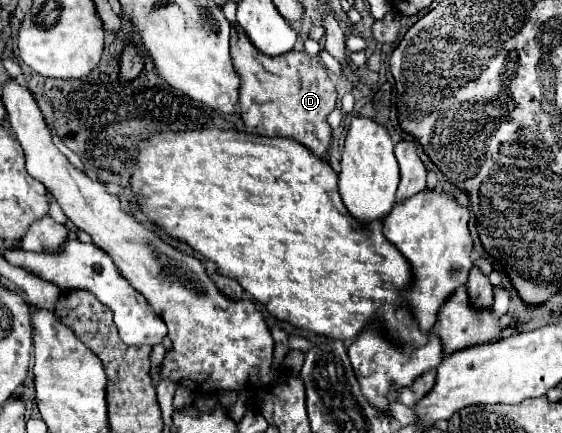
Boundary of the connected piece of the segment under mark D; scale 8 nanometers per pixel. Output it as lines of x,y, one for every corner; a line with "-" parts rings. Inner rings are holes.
238,24
232,26
232,62
242,78
240,88
240,116
244,120
246,132
256,136
282,136
292,138
306,146
314,156
328,160
328,148
332,140
332,128
326,116
336,106
336,88
328,76
328,70
306,52
286,52
280,56
264,56
258,52
244,30

